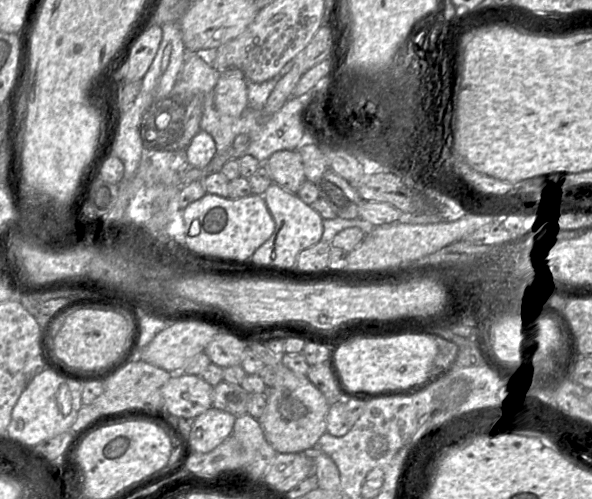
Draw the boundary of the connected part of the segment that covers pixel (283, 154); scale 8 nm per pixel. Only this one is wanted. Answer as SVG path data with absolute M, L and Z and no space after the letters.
M277 151L261 165L266 166L273 183L291 194L297 194L306 181L302 159L298 151Z

